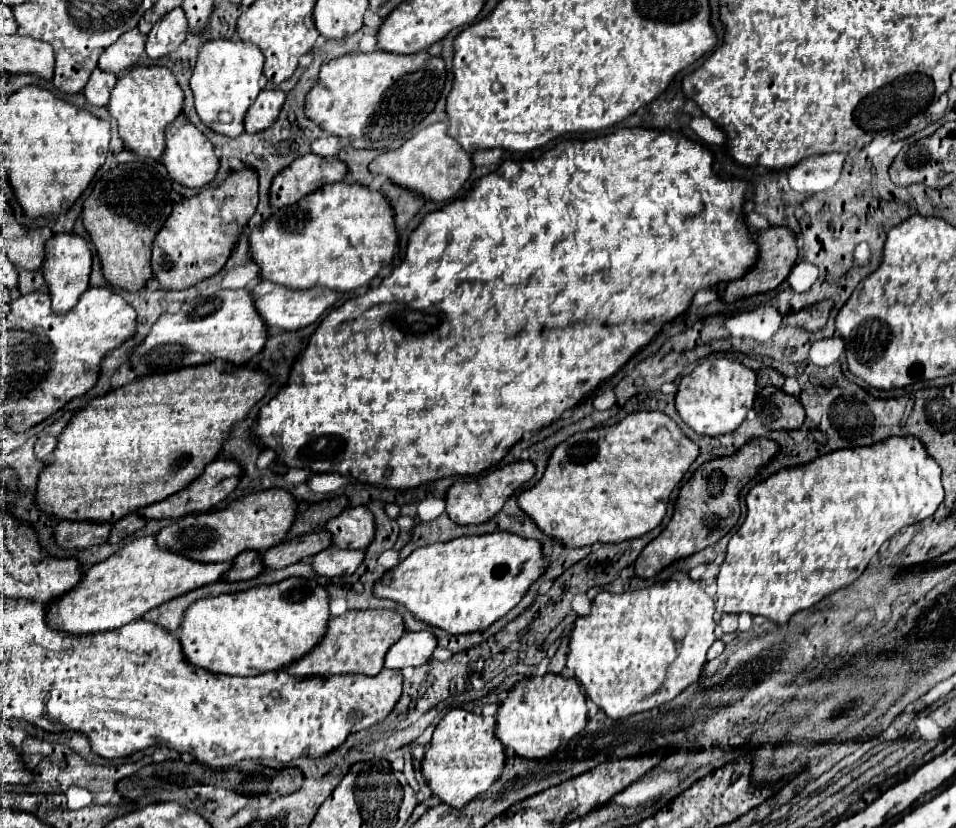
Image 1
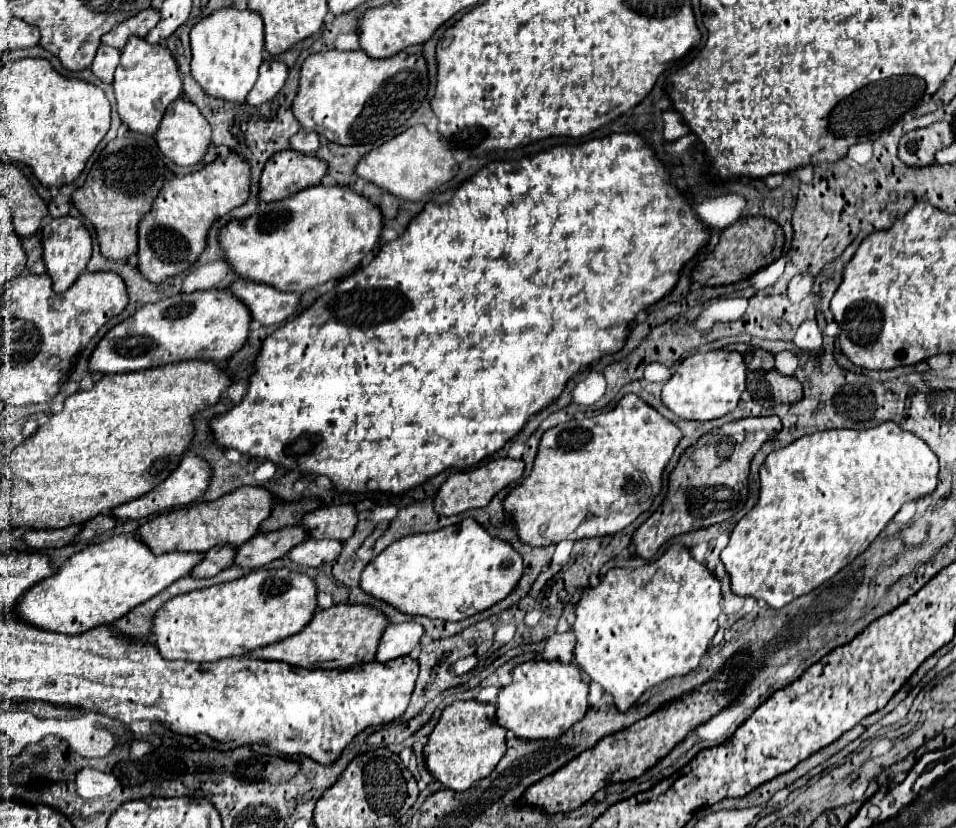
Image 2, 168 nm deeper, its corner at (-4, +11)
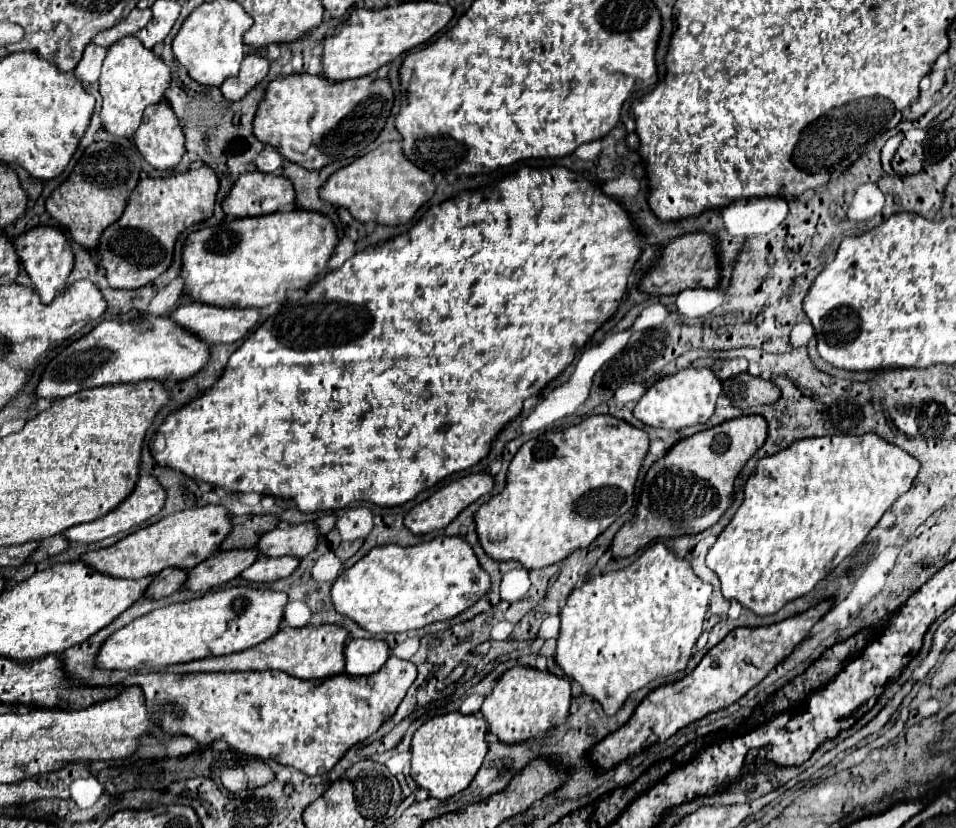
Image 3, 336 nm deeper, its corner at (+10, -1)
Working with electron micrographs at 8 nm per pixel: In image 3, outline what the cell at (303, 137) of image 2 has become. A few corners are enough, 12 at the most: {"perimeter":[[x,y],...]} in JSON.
{"perimeter":[[264,148],[254,158],[254,166],[266,174],[282,172],[282,156]]}

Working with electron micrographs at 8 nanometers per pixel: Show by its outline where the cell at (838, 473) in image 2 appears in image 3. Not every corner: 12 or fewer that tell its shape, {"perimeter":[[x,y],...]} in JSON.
{"perimeter":[[878,434],[758,462],[706,554],[758,616],[808,594],[910,490]]}

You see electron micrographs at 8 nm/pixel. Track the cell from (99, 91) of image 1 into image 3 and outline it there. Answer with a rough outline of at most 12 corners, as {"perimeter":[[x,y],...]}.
{"perimeter":[[84,48],[74,70],[86,84],[98,82],[106,48]]}

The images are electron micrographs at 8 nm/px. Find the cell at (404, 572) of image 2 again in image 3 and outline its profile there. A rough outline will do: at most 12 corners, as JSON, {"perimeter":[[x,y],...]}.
{"perimeter":[[458,536],[372,548],[334,580],[370,634],[450,620],[490,576]]}

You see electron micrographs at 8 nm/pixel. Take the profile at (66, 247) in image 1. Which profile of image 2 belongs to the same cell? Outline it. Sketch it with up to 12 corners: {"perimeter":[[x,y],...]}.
{"perimeter":[[74,216],[42,228],[44,264],[58,294],[86,270],[90,232]]}

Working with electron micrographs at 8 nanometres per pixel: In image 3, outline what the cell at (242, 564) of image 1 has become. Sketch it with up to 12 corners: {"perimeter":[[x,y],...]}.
{"perimeter":[[166,568],[146,588],[146,598],[166,598],[182,588],[186,570]]}

